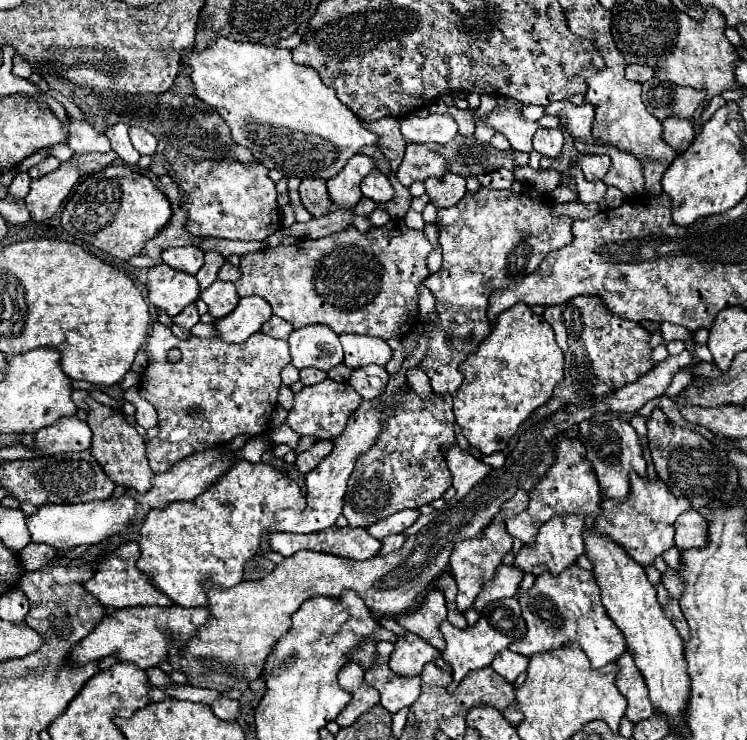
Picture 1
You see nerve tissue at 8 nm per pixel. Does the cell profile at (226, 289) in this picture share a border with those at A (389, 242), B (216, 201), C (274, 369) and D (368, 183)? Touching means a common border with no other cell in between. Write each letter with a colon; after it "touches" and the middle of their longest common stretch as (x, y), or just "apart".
A: touches (236, 291)
B: apart
C: apart
D: apart

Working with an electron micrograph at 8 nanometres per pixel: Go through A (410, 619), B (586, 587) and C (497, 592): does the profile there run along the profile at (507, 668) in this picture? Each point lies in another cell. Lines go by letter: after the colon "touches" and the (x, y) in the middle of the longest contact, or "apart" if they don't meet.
A: apart
B: touches (518, 653)
C: apart

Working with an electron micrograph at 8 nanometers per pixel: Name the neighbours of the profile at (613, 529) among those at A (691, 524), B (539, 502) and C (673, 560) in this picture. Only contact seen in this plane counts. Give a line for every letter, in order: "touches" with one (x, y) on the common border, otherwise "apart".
A: touches (675, 522)
B: touches (601, 509)
C: touches (667, 550)

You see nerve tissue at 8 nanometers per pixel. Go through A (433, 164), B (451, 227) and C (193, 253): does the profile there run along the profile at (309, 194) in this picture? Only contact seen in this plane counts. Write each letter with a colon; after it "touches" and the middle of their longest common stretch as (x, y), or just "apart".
A: apart
B: apart
C: apart

